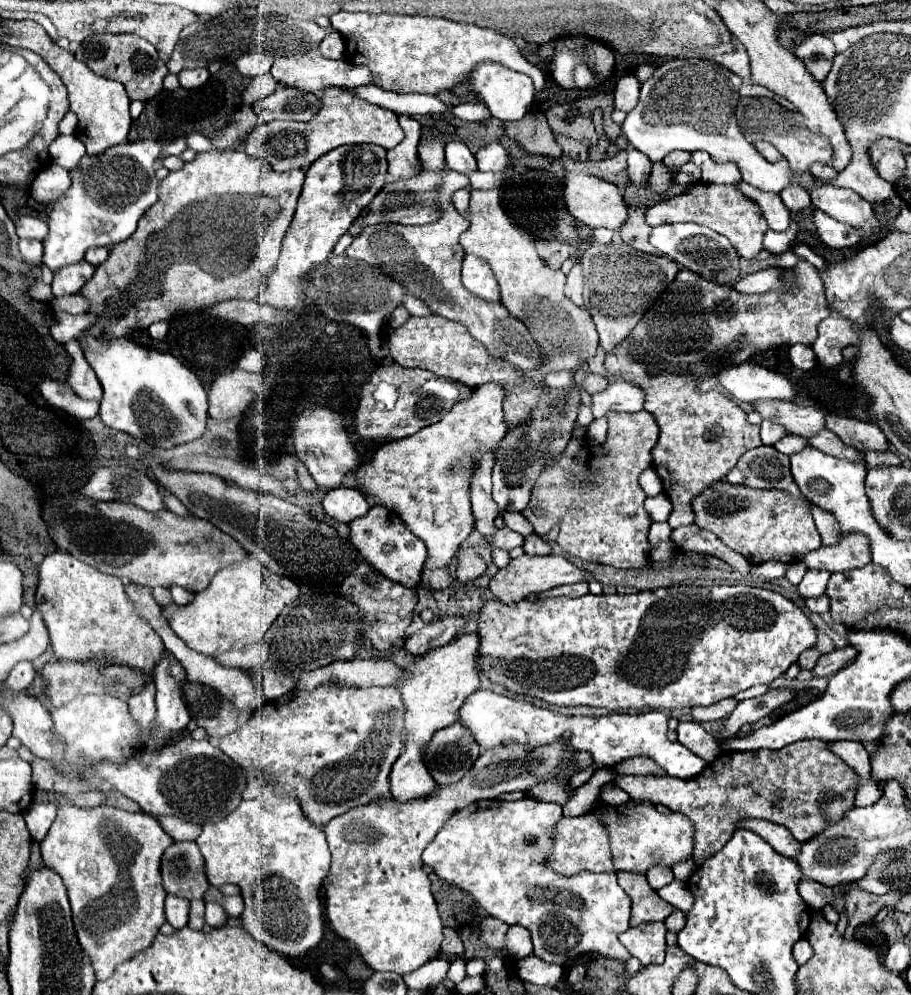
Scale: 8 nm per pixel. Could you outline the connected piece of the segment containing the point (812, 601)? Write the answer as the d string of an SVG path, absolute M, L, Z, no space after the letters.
M823 594L823 596L819 596L819 598L807 598L805 604L807 604L807 608L809 608L811 612L817 612L817 614L829 612L829 596L827 596L827 594Z

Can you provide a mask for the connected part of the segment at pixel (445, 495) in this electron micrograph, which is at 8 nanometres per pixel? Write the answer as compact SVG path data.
M489 382L473 388L471 396L467 400L459 400L453 404L453 408L433 426L427 426L419 430L417 434L401 440L393 440L383 444L373 460L361 468L357 468L357 480L363 484L363 490L377 498L377 504L399 512L401 520L409 526L413 534L417 534L429 550L429 560L423 570L423 580L431 590L447 588L449 586L449 574L445 570L449 558L455 554L459 544L469 536L473 530L473 512L469 504L469 472L473 470L473 452L477 448L497 448L499 440L503 440L507 432L507 424L503 418L503 400L505 400L505 388L501 384Z

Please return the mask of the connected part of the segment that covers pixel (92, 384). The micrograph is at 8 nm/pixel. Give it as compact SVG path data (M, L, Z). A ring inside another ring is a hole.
M73 358L73 366L69 372L67 384L71 384L71 388L75 390L75 394L79 398L98 401L102 398L101 384L99 384L95 372L89 368L85 358Z

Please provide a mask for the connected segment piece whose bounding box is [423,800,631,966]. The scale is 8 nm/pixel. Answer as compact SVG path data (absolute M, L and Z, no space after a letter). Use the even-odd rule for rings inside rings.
M539 800L487 802L487 806L473 804L447 820L447 824L433 838L433 842L423 850L423 862L431 866L441 880L447 880L449 884L455 884L461 890L469 892L489 916L495 916L507 924L519 924L527 928L535 946L533 954L543 962L565 966L567 962L573 962L579 956L587 954L627 962L631 954L619 942L619 934L629 928L631 898L617 884L617 874L581 872L577 876L565 878L541 864L545 852L549 852L551 826L561 816L561 806Z

